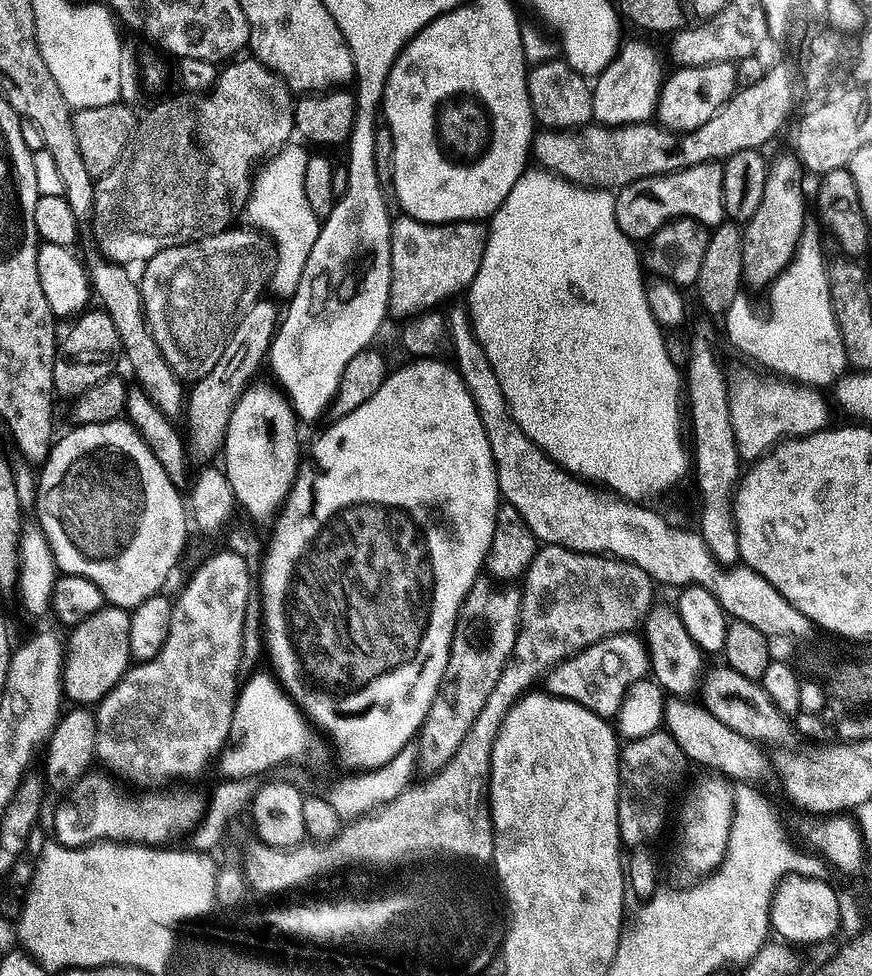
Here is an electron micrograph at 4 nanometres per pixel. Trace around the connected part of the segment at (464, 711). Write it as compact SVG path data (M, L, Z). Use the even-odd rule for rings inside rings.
M478 582L472 587L464 604L470 618L482 618L492 624L494 630L494 640L490 644L492 650L490 652L484 652L480 648L474 650L464 638L458 644L452 644L444 685L440 688L440 694L436 697L418 737L419 767L428 774L440 772L451 762L454 754L458 754L462 742L466 742L466 738L472 732L476 719L484 715L486 702L490 694L494 694L504 673L496 664L510 663L509 660L496 660L496 648L508 648L513 653L516 650L516 635L520 632L521 593L517 589L515 592L512 589L515 587L512 586L501 586L496 582L484 583Z

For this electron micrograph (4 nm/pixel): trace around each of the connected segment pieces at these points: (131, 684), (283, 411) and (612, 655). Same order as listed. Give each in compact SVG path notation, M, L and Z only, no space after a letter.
M222 550L217 556L212 556L192 577L184 588L180 597L175 597L173 621L170 625L170 634L166 640L165 648L161 650L152 661L137 663L128 669L121 678L120 684L102 701L95 709L96 725L98 726L98 738L96 739L96 760L104 763L109 773L112 773L119 781L137 784L140 790L163 789L170 780L194 780L202 775L204 770L211 766L214 761L229 747L232 739L232 719L238 707L238 685L241 683L240 670L243 658L243 646L246 643L244 627L248 624L248 603L254 600L254 572L248 569L249 561L238 554Z
M253 383L247 388L244 396L238 401L233 416L230 418L228 432L225 434L225 444L222 451L222 468L233 487L236 503L256 524L271 525L279 516L284 503L292 493L292 487L297 482L297 474L304 461L300 444L300 420L293 411L291 404L279 387L271 388L268 384Z
M636 634L609 636L552 669L546 676L546 688L551 695L580 704L599 716L616 718L627 692L639 680L645 679L649 672L649 651L641 637L639 640Z

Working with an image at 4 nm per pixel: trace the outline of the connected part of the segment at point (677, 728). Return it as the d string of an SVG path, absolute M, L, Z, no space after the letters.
M672 698L667 701L664 712L664 728L668 731L693 765L708 768L729 781L745 787L757 787L764 772L764 756L761 745L740 736L701 706L691 704L691 699Z

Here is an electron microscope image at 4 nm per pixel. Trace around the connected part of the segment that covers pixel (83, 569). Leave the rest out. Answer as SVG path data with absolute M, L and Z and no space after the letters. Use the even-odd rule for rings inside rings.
M118 419L104 425L73 429L61 444L59 441L53 447L46 468L52 472L62 471L68 452L76 452L72 456L72 465L65 470L64 477L53 484L50 477L39 477L35 519L50 542L57 569L63 575L89 579L98 586L111 607L136 609L165 591L172 571L180 564L190 529L190 512L185 497L170 482L162 463L131 422Z

